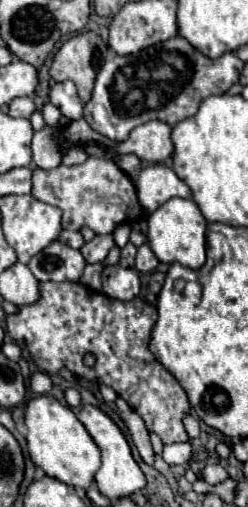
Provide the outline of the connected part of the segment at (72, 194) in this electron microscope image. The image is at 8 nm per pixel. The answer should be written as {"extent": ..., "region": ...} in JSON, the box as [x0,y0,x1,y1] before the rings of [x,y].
{"extent":[32,145,144,235],"region":[[[82,145],[88,159],[82,165],[58,165],[56,169],[34,169],[32,195],[44,203],[62,209],[62,227],[78,231],[80,227],[90,227],[98,235],[112,233],[124,221],[140,221],[144,211],[138,203],[138,195],[132,179],[110,159],[106,159],[106,147],[102,145]]]}

